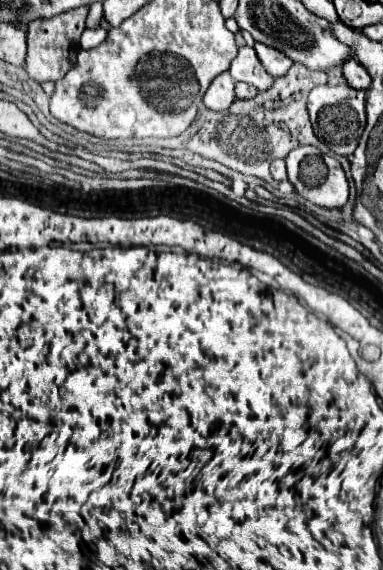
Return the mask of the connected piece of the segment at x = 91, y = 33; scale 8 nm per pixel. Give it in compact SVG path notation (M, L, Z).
M98 27L98 29L86 29L86 31L82 33L80 47L82 47L82 49L92 49L92 47L98 47L98 45L106 39L106 35L108 35L108 31L104 31L102 27Z

